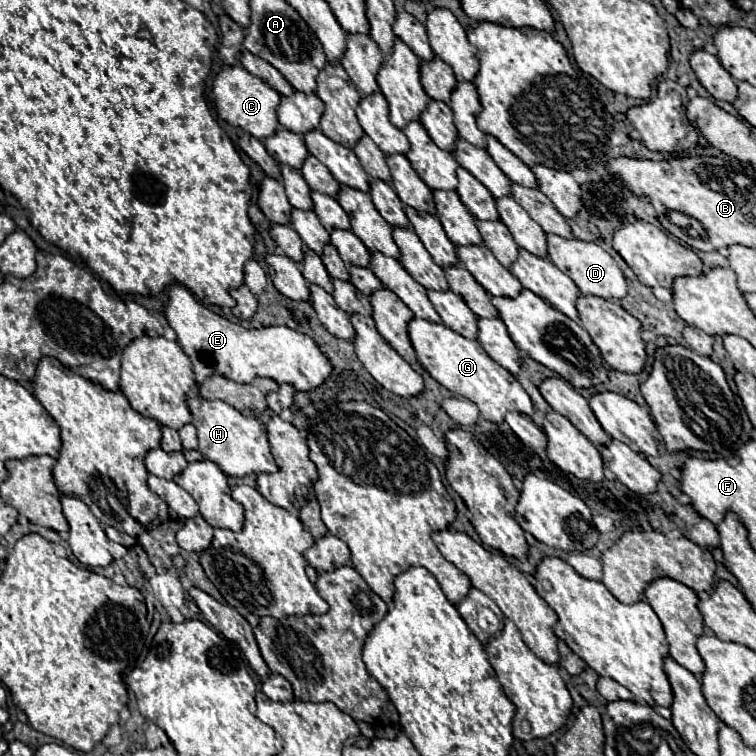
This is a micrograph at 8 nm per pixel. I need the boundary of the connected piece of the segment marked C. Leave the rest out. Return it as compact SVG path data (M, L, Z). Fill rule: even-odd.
M240 64L224 66L218 72L218 76L212 82L210 100L216 104L216 112L222 120L226 120L232 126L240 126L258 140L268 138L278 130L276 106L280 102L280 94L272 86L268 86L262 78L244 70Z

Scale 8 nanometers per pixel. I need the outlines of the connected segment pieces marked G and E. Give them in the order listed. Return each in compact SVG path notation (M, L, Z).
M412 318L408 322L408 336L414 346L418 362L426 368L426 372L438 380L452 394L464 396L474 402L482 414L482 418L490 422L502 422L506 412L522 412L532 416L532 400L520 382L500 364L496 364L476 340L468 340L458 332L446 328L444 324L436 324L424 318Z
M180 284L170 286L164 316L170 328L176 332L180 348L190 358L198 384L214 374L222 374L234 382L246 384L258 376L268 376L278 384L286 382L296 390L312 390L320 386L332 370L330 362L318 350L310 336L286 326L266 326L260 330L250 330L240 324L232 324L230 320L220 318L218 314L196 302L194 296Z

